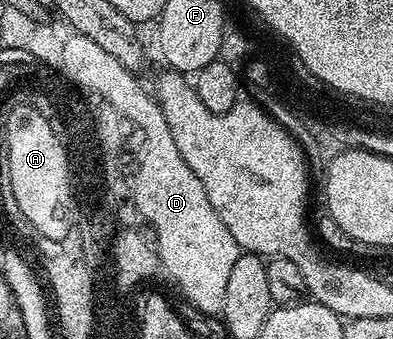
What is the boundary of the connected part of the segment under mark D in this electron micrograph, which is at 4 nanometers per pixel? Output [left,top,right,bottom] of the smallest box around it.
[64,32,240,314]

